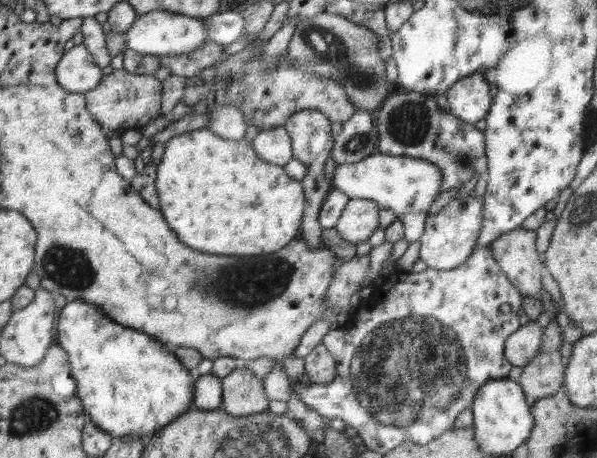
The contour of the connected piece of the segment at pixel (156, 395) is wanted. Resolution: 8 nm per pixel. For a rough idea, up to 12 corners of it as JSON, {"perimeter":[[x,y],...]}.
{"perimeter":[[80,299],[63,307],[89,421],[149,442],[194,406],[162,341]]}

